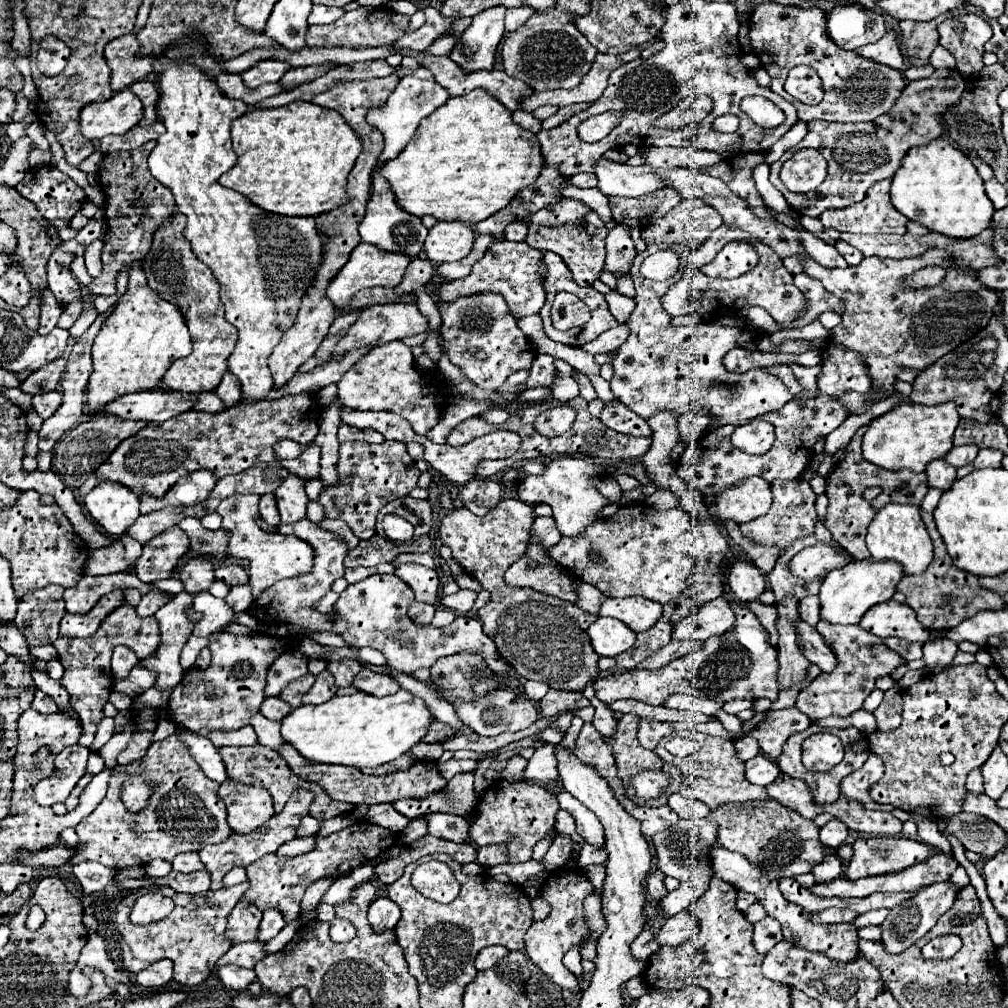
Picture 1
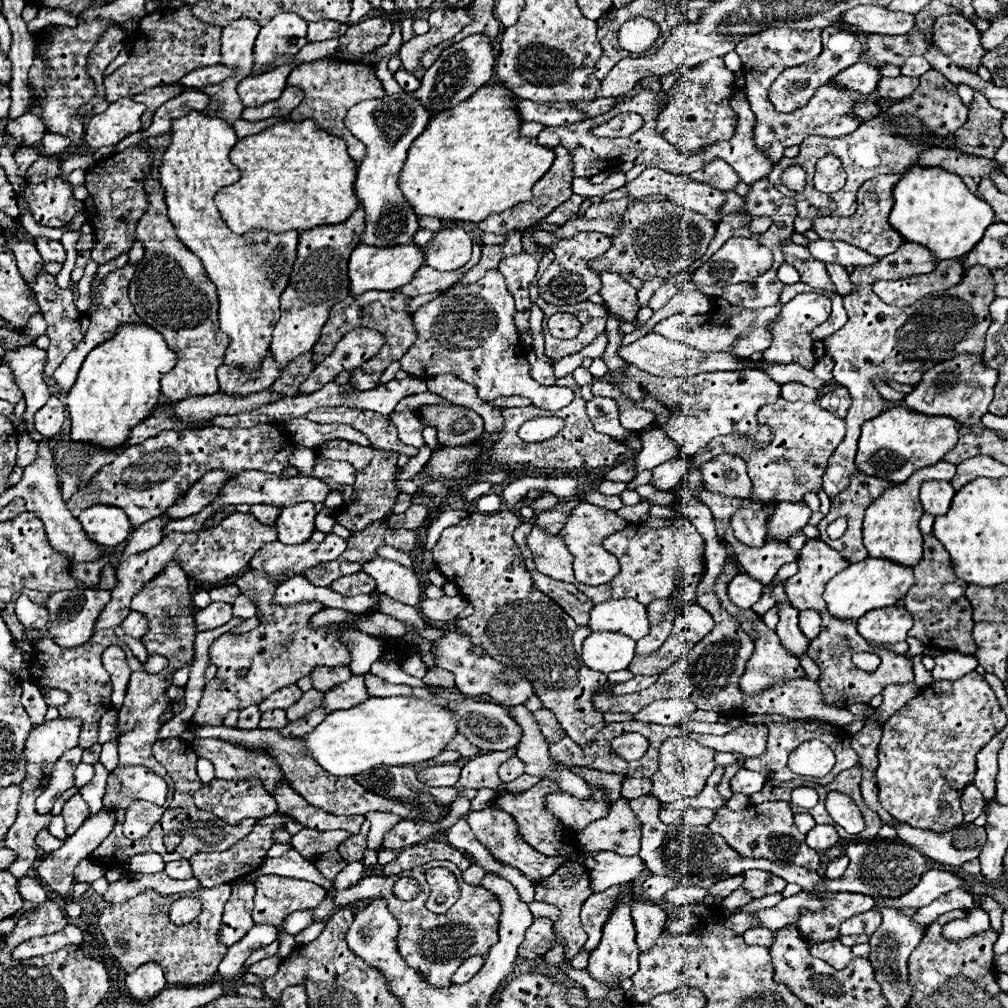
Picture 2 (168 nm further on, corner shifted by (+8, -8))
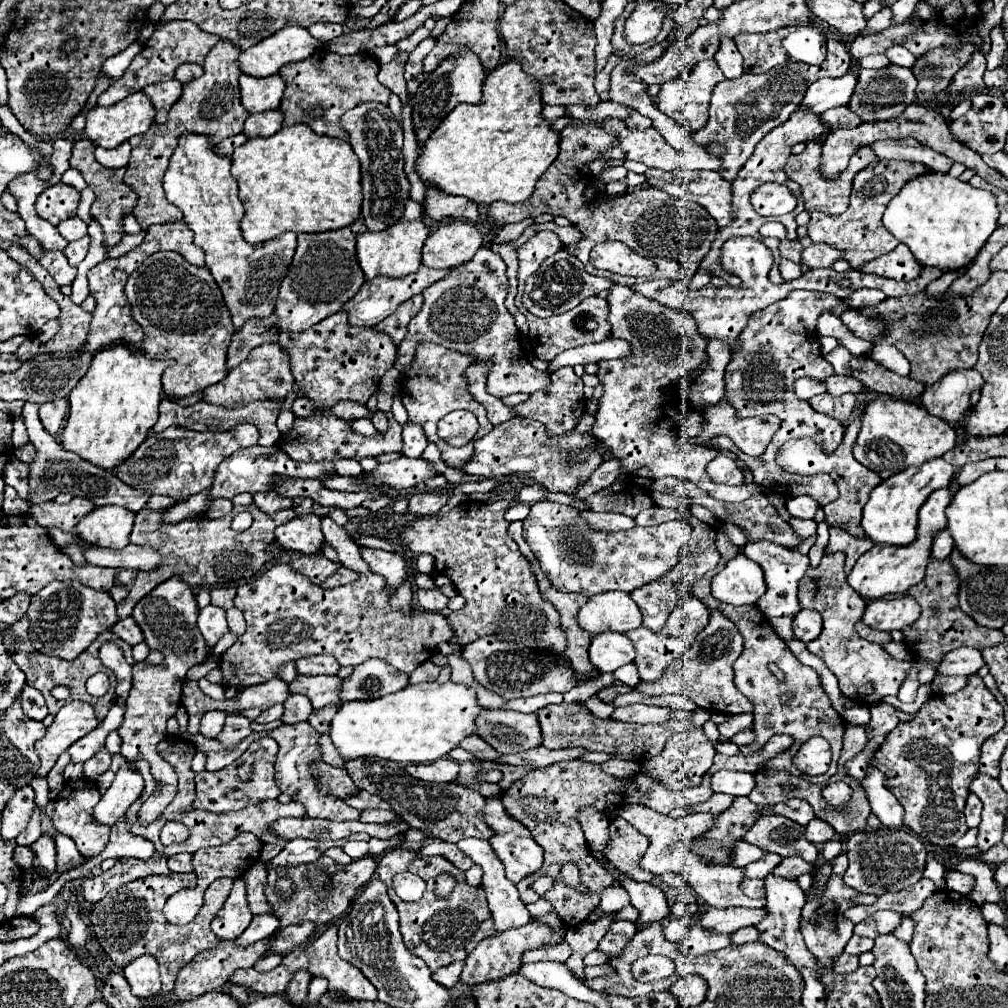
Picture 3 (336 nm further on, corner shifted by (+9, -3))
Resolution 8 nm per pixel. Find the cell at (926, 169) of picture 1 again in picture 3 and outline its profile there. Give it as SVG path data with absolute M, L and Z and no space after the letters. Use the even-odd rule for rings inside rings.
M931 172L905 184L905 188L889 202L883 214L883 226L903 242L923 266L939 270L967 268L997 228L997 202L987 190L973 188L969 182L947 174Z

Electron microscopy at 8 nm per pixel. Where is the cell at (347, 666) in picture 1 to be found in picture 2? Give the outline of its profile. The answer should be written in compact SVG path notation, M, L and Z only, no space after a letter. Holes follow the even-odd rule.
M322 667L322 669L314 669L314 673L310 677L312 677L314 689L326 693L332 687L340 685L342 681L350 679L352 671L350 671L350 667Z

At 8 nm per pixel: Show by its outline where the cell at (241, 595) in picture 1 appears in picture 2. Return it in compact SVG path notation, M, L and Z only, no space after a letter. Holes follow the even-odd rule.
M210 603L206 609L200 609L194 615L194 619L196 619L198 631L220 627L220 625L224 625L232 619L232 605L228 605L228 603Z

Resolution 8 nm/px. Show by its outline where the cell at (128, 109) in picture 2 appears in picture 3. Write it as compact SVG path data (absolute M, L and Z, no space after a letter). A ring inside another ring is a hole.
M137 92L109 108L93 108L87 112L85 136L101 148L115 148L135 134L149 130L155 118L155 108L147 94Z

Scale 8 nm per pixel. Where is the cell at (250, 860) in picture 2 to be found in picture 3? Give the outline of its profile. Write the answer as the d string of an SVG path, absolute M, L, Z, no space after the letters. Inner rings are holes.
M241 832L227 844L197 850L193 856L197 886L205 890L217 878L237 878L245 874L259 860L261 846L263 842L255 834Z

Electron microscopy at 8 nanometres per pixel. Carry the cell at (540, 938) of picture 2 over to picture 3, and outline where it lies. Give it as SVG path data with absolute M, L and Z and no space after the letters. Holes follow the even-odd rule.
M561 942L557 948L541 948L527 952L523 956L523 962L537 962L537 960L565 962L571 956L571 948L567 942Z

